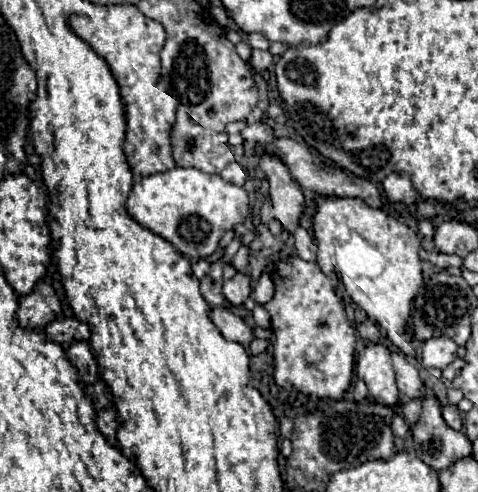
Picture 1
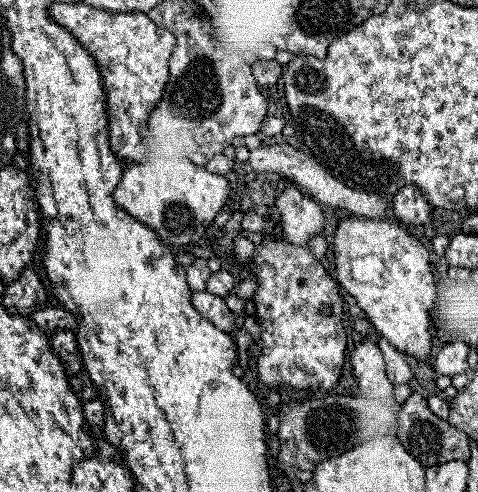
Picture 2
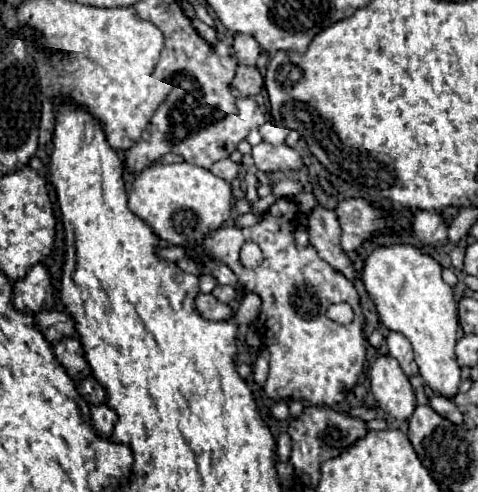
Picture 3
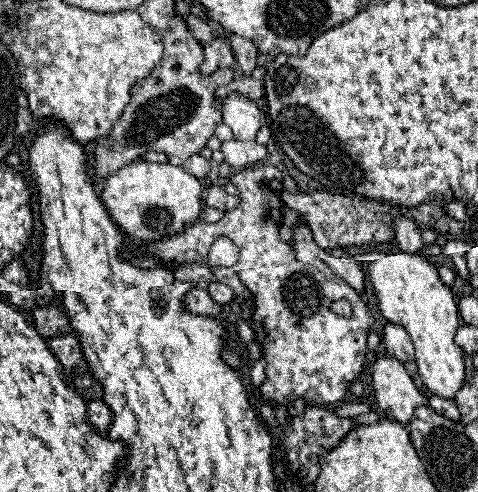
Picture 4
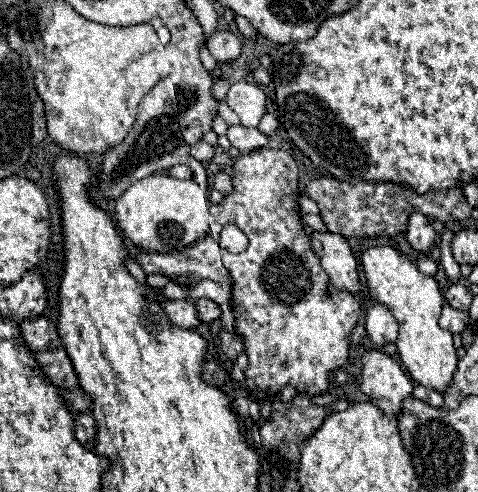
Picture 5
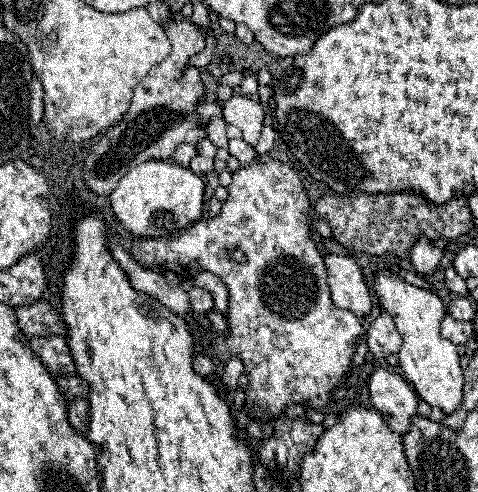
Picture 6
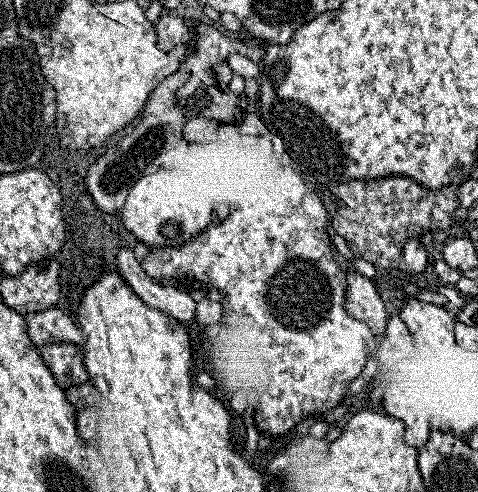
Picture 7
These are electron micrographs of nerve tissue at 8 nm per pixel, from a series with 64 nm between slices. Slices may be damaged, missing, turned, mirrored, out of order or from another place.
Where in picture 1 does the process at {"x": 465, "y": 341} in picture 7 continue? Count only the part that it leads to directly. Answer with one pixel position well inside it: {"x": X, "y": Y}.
{"x": 439, "y": 353}

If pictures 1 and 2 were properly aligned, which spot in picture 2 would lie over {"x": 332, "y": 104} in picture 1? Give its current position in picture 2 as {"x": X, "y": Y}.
{"x": 343, "y": 114}

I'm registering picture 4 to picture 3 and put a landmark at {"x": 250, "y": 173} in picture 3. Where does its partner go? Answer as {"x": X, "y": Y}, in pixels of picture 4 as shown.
{"x": 225, "y": 169}

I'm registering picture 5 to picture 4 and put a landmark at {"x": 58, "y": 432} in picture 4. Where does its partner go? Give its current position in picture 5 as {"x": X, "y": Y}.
{"x": 49, "y": 446}

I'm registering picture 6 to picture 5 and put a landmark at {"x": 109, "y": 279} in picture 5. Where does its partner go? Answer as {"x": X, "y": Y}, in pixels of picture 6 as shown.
{"x": 106, "y": 265}

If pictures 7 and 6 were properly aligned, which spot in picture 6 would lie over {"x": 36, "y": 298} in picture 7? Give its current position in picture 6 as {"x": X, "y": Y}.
{"x": 24, "y": 288}

